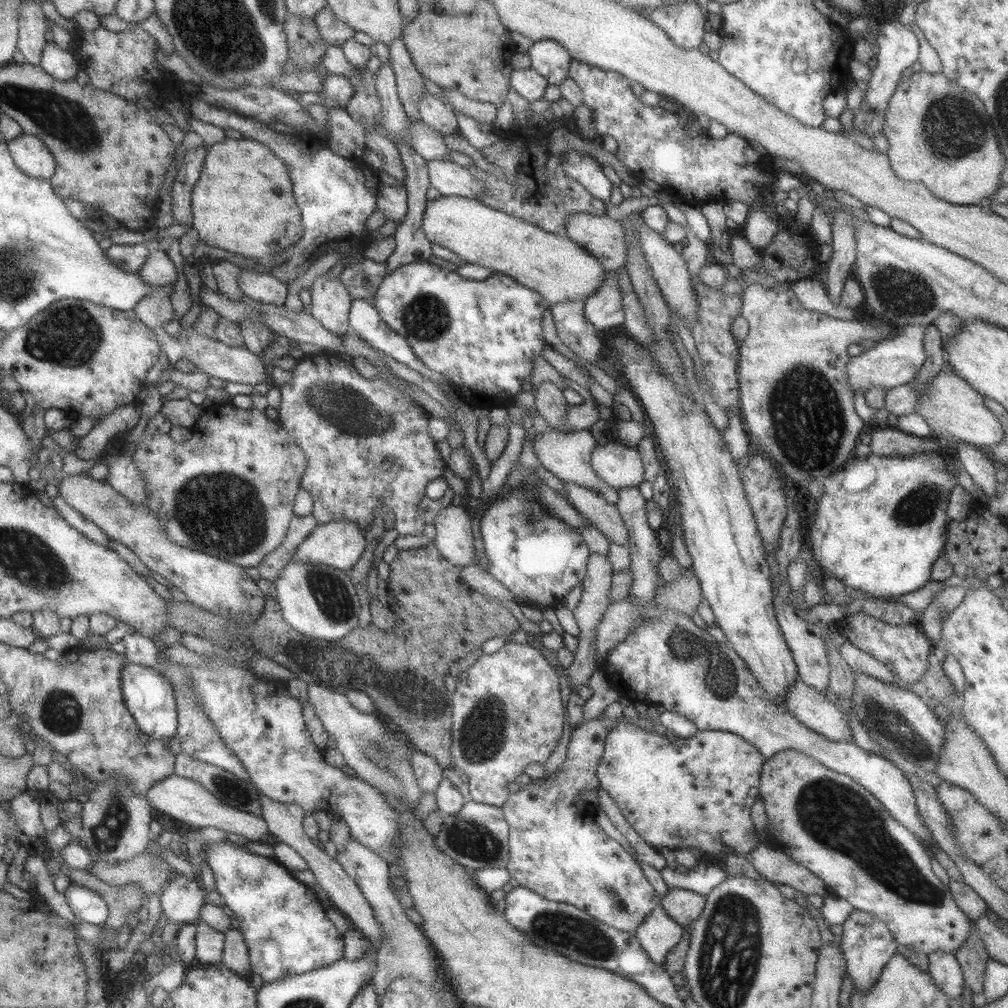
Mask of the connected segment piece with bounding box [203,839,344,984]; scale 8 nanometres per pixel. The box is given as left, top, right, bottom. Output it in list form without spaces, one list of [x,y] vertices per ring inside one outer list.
[[[225,839],[222,842],[205,844],[204,864],[212,872],[215,891],[223,898],[224,904],[239,921],[239,932],[243,935],[252,974],[261,977],[265,983],[283,979],[289,975],[301,974],[319,967],[333,964],[342,957],[344,936],[325,915],[325,908],[317,896],[306,884],[297,881],[290,869],[281,866],[275,860],[264,858],[239,848]]]

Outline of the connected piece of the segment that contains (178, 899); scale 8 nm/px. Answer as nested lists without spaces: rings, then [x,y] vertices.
[[[183,875],[166,884],[160,894],[160,921],[181,926],[198,919],[201,906],[205,903],[205,889],[198,879],[187,879]]]

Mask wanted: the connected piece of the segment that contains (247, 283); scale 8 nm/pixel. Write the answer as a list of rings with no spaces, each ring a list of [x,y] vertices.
[[[241,269],[239,277],[236,279],[239,283],[239,290],[250,300],[275,307],[279,307],[285,302],[287,284],[282,284],[269,273],[252,274],[249,270]]]

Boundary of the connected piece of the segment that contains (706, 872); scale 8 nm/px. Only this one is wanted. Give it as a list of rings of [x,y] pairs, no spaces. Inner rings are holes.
[[[698,862],[685,874],[665,866],[660,870],[660,875],[669,889],[683,888],[701,896],[705,896],[728,876],[717,865],[708,865],[705,862]]]

